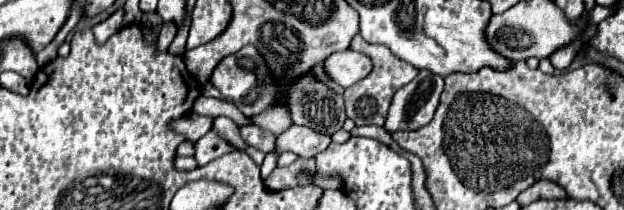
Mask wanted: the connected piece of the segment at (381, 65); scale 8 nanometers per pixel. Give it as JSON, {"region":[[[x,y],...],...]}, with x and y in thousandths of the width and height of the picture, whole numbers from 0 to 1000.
{"region":[[[577,162],[567,171],[564,238],[587,257],[596,286],[596,343],[580,371],[577,390],[571,390],[567,410],[551,429],[551,495],[554,495],[554,552],[564,562],[571,581],[571,600],[583,600],[583,590],[603,590],[603,600],[615,600],[619,571],[619,533],[622,533],[622,495],[628,476],[628,438],[638,429],[638,410],[654,400],[667,352],[670,324],[663,324],[660,305],[651,305],[647,286],[638,286],[622,229],[615,229],[612,210],[590,210],[580,190]]]}

